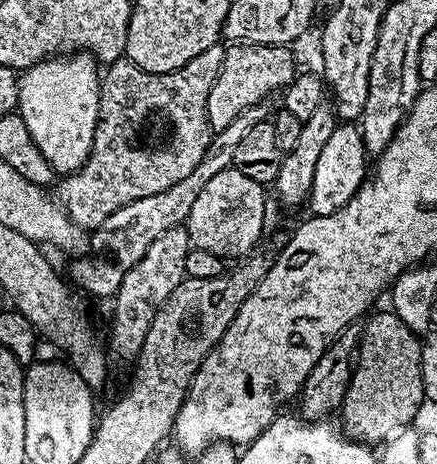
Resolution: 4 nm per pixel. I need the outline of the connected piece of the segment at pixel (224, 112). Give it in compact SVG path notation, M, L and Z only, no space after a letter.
M233 44L225 51L223 68L219 68L219 76L211 88L211 96L207 96L207 120L209 129L216 132L227 128L231 120L239 117L244 110L252 106L260 106L273 93L284 91L299 66L293 63L293 54L288 45L259 46L256 44Z

